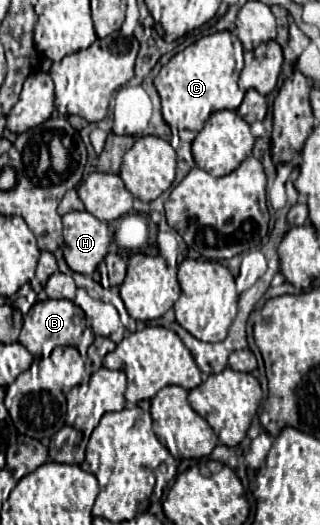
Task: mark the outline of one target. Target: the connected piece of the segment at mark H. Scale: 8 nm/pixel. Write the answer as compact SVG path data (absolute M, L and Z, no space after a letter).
M68 212L66 216L62 216L62 226L64 226L64 258L66 258L66 264L70 266L72 272L92 274L98 268L98 264L104 260L104 256L108 254L108 246L112 240L108 224L104 220L98 220L90 212Z

